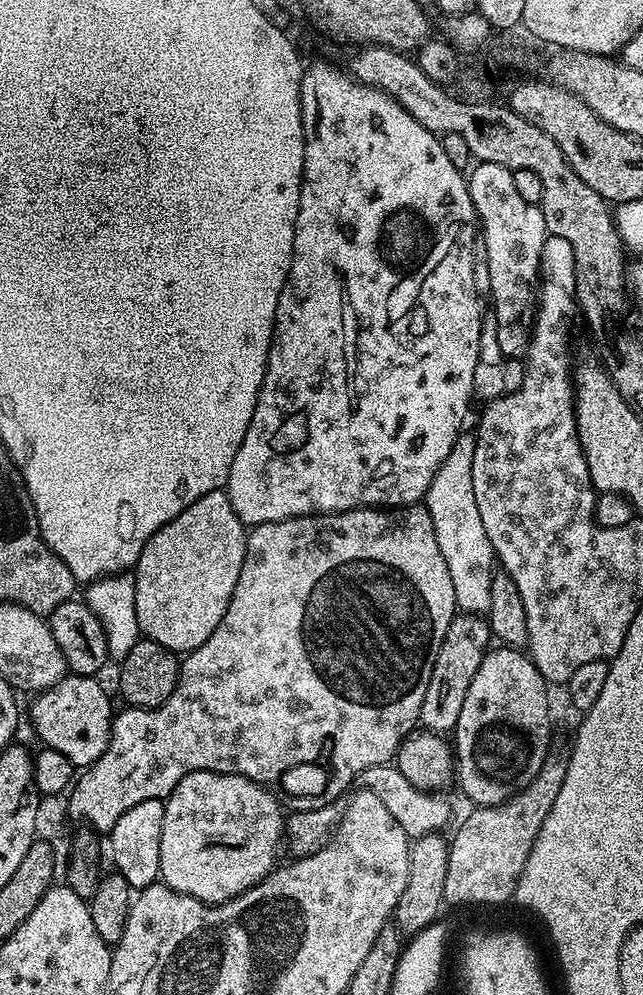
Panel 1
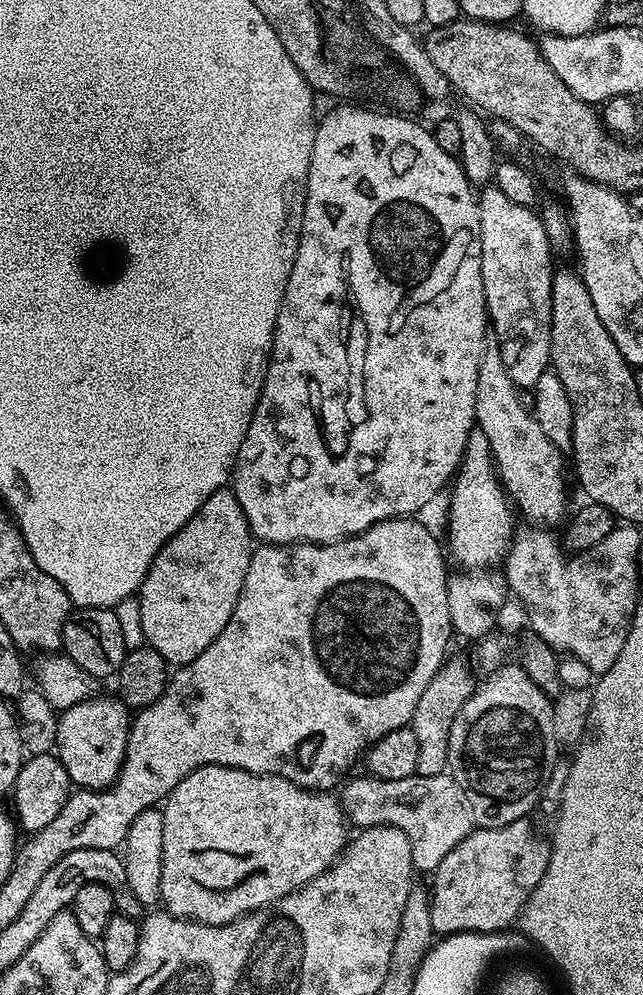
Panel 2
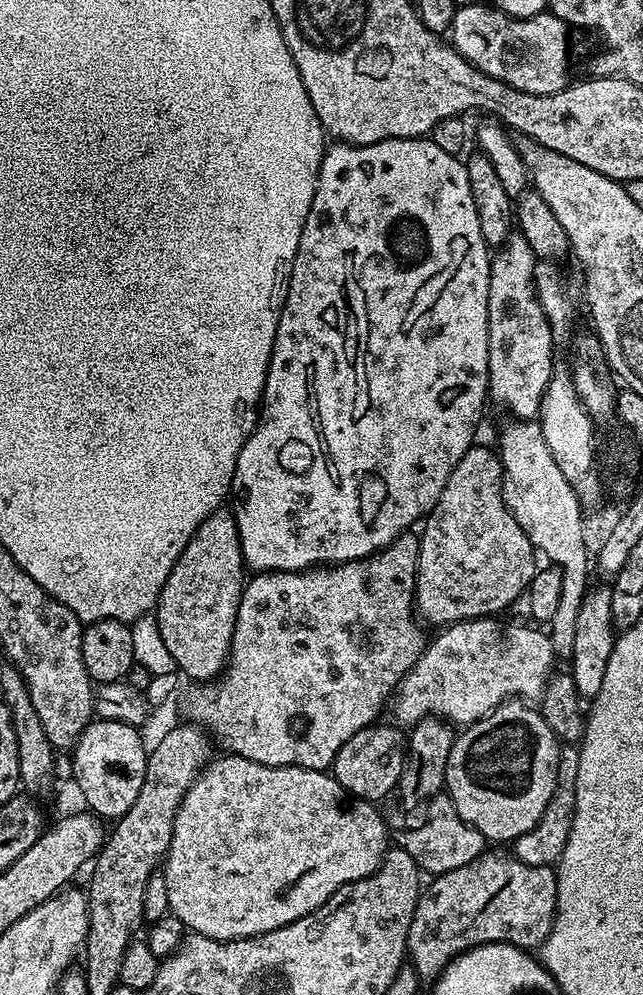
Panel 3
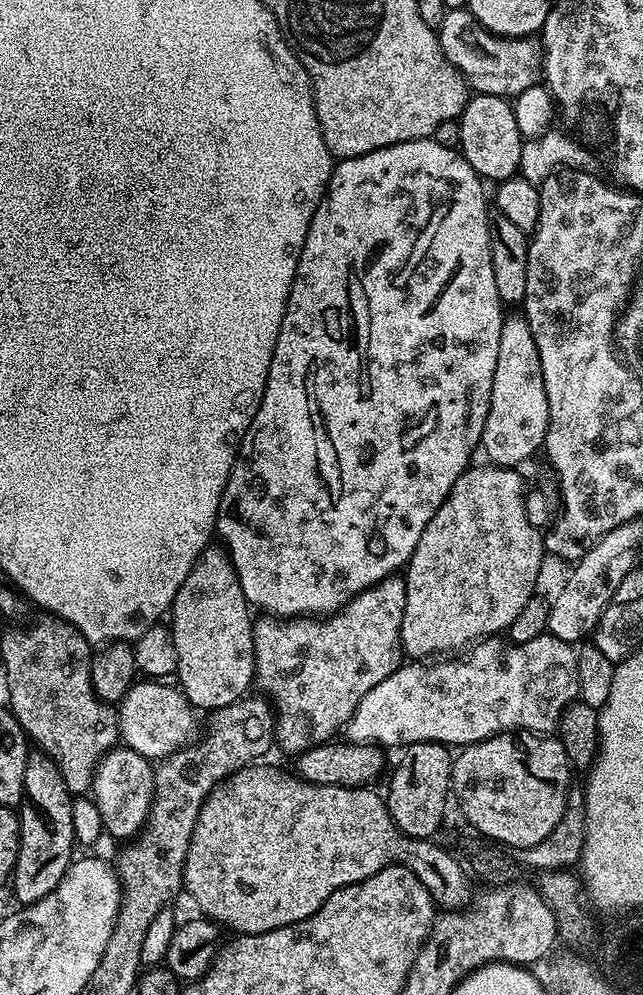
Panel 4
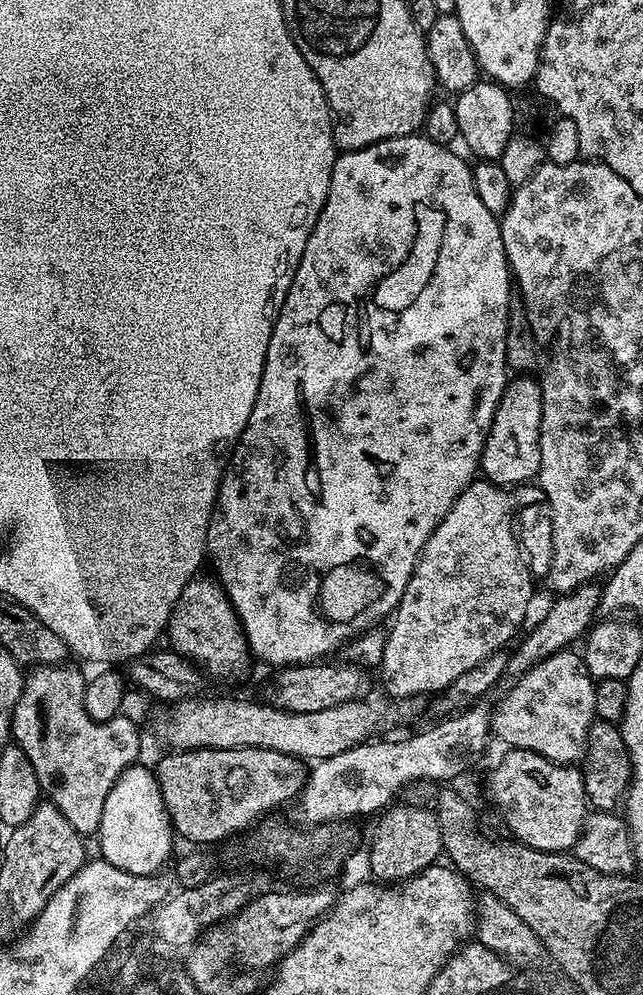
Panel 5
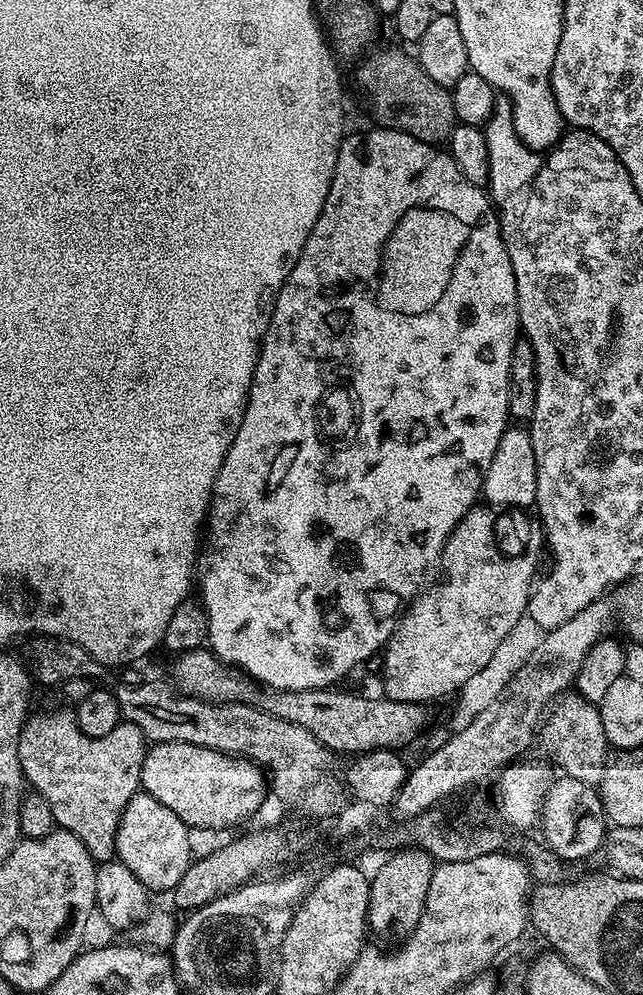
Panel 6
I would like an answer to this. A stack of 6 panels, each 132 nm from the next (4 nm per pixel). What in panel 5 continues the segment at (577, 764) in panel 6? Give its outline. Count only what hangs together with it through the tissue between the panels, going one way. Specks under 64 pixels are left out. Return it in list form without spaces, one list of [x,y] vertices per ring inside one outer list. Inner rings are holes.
[[[576,650],[556,652],[527,669],[520,680],[492,709],[491,735],[508,743],[509,749],[534,750],[555,764],[583,761],[590,726],[597,719],[596,684],[583,655]]]

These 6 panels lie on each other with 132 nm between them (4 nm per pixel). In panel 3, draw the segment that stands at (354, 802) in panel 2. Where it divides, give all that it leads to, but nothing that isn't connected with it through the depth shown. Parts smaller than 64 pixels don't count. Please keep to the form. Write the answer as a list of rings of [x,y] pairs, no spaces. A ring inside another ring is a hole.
[[[441,794],[432,797],[423,806],[417,807],[404,821],[400,824],[400,829],[395,829],[394,840],[399,847],[407,850],[408,853],[414,858],[414,862],[425,873],[439,874],[441,872],[449,872],[450,870],[458,870],[458,866],[466,866],[470,862],[474,862],[478,857],[485,855],[486,841],[483,834],[474,826],[470,826],[458,814],[458,810],[454,806],[451,796]]]

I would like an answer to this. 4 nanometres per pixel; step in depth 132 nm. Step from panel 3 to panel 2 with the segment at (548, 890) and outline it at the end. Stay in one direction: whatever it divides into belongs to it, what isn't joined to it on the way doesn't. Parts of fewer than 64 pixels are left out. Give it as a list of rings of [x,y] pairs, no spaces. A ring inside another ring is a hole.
[[[525,818],[497,828],[473,827],[470,835],[442,858],[430,887],[430,922],[437,934],[503,933],[519,921],[524,903],[546,874],[552,853],[551,843],[536,833],[530,821]]]

